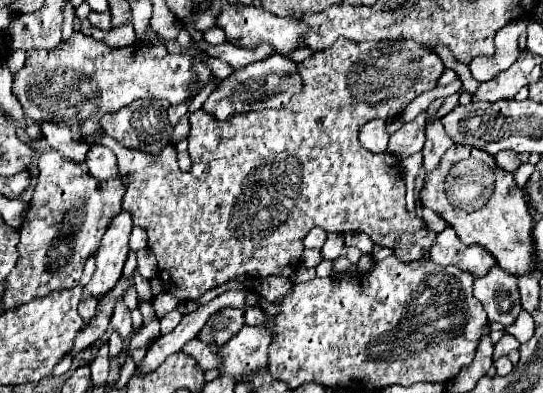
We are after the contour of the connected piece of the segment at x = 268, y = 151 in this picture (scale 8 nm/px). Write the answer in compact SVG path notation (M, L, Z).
M341 37L329 49L301 61L297 69L303 89L279 111L253 111L237 115L227 123L219 123L215 115L207 115L203 109L195 111L189 117L191 135L187 141L193 159L193 169L189 173L179 171L177 151L171 144L163 148L161 155L153 157L143 151L127 149L105 135L83 139L87 145L101 143L109 147L117 157L119 173L131 175L123 197L123 209L133 213L135 225L147 229L149 249L157 257L165 291L179 301L195 301L209 289L239 275L291 277L305 249L303 239L313 227L321 227L327 233L361 231L381 247L395 247L401 233L413 233L425 227L419 219L409 217L399 157L367 151L361 147L357 135L367 121L397 117L415 97L435 89L445 71L439 55L405 39L357 43Z

